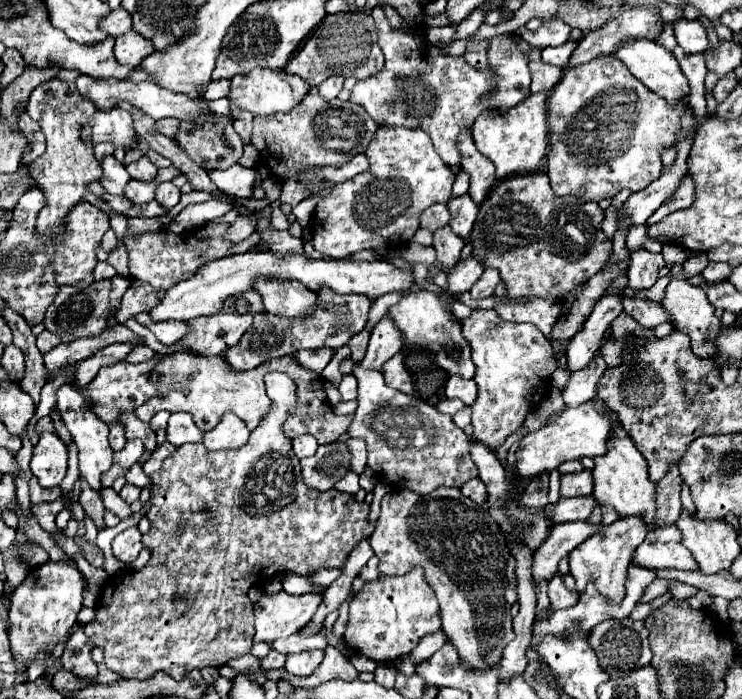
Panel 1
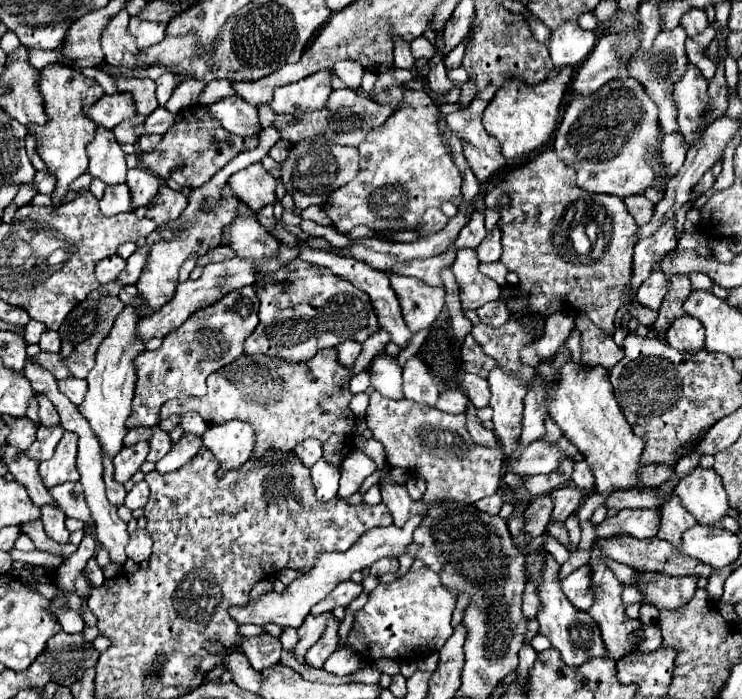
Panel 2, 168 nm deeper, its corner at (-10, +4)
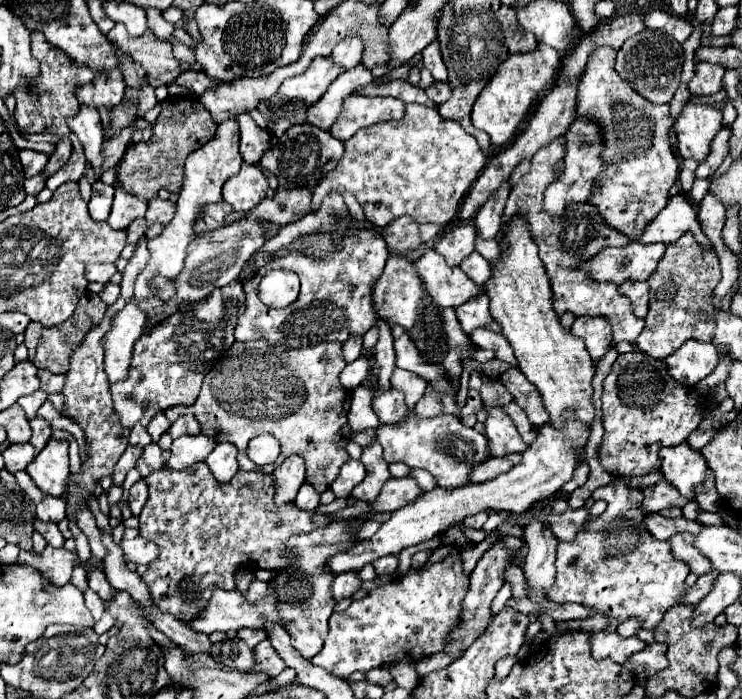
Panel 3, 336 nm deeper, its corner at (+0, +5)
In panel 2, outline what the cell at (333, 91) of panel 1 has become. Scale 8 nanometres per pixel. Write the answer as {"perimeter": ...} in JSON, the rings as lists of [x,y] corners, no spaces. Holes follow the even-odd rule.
{"perimeter":[[[344,60],[344,62],[336,62],[334,64],[334,74],[348,86],[348,88],[358,88],[362,74],[364,74],[364,66],[360,62],[352,62],[352,60]]]}

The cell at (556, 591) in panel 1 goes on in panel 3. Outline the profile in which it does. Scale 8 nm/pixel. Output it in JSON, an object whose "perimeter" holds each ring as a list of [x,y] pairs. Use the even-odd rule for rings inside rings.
{"perimeter":[[[614,479],[612,483],[598,487],[592,493],[592,499],[604,499],[608,503],[608,507],[600,517],[588,519],[588,525],[582,529],[582,533],[576,537],[574,543],[572,541],[558,543],[556,581],[546,591],[546,599],[554,601],[554,603],[580,603],[580,605],[596,609],[598,613],[608,617],[606,631],[616,631],[616,627],[630,617],[636,617],[644,629],[654,631],[656,625],[660,623],[662,615],[670,607],[678,605],[678,597],[688,589],[684,581],[690,573],[690,567],[684,561],[674,559],[668,541],[654,539],[650,535],[650,531],[646,529],[644,519],[646,519],[648,511],[638,509],[638,505],[642,505],[640,489],[630,489],[630,487],[626,487],[626,483],[622,483],[622,479]]]}

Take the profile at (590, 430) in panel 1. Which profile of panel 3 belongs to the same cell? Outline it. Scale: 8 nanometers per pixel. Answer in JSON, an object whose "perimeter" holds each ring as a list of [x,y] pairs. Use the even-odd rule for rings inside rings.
{"perimeter":[[[506,455],[500,459],[490,457],[488,461],[482,461],[478,467],[474,467],[474,471],[470,473],[470,483],[486,483],[492,481],[496,477],[500,477],[502,473],[508,473],[514,465],[518,465],[522,461],[522,455]]]}

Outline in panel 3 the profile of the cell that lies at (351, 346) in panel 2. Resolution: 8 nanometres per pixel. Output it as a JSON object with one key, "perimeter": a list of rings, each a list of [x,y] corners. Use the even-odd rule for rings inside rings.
{"perimeter":[[[352,337],[350,341],[346,341],[342,345],[342,353],[344,353],[344,359],[348,363],[356,361],[360,355],[362,355],[362,337]]]}

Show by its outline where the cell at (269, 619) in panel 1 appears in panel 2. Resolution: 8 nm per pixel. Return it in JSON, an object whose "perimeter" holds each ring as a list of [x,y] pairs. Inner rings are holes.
{"perimeter":[[[352,580],[340,582],[322,602],[318,602],[316,606],[312,606],[310,614],[312,614],[312,616],[318,616],[318,614],[322,614],[322,612],[326,612],[326,610],[334,610],[334,608],[338,608],[338,606],[344,606],[344,608],[346,608],[352,600],[356,600],[356,598],[360,596],[360,592],[362,592],[362,586],[360,586],[360,584],[356,584],[356,582],[352,582]]]}

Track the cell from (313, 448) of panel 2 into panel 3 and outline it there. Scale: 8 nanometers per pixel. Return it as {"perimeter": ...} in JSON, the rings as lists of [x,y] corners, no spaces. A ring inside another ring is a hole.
{"perimeter":[[[298,455],[288,457],[278,469],[274,469],[272,477],[274,477],[274,485],[276,485],[276,493],[274,493],[276,505],[292,503],[296,493],[298,493],[298,489],[304,483],[302,457],[298,457]]]}

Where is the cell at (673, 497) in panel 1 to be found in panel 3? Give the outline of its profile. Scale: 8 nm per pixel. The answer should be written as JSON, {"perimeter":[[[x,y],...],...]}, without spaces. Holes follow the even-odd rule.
{"perimeter":[[[678,533],[670,539],[672,545],[672,553],[676,559],[686,561],[686,565],[692,569],[692,573],[706,575],[712,571],[710,561],[706,561],[706,557],[702,557],[702,553],[694,547],[694,537],[690,533]]]}

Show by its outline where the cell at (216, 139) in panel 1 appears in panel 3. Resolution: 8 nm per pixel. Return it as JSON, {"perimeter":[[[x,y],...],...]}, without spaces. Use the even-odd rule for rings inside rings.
{"perimeter":[[[168,97],[160,103],[160,107],[162,111],[152,127],[152,137],[144,143],[130,145],[118,165],[118,185],[136,197],[142,197],[144,201],[156,197],[160,189],[178,193],[178,189],[182,189],[182,169],[186,157],[208,143],[216,133],[216,123],[210,119],[210,113],[202,109],[200,101]]]}

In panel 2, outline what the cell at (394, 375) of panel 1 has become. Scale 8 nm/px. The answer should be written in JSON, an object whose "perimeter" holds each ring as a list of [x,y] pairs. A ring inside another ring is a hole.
{"perimeter":[[[418,356],[406,360],[402,372],[402,390],[406,399],[434,407],[440,391],[428,366]]]}

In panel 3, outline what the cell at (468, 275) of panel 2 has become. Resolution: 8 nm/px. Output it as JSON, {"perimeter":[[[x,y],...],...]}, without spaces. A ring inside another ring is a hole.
{"perimeter":[[[480,295],[478,299],[472,299],[464,305],[460,305],[456,309],[456,315],[458,315],[458,321],[464,329],[464,333],[472,333],[474,329],[478,327],[486,327],[488,323],[492,323],[492,315],[488,311],[488,297],[486,295]]]}

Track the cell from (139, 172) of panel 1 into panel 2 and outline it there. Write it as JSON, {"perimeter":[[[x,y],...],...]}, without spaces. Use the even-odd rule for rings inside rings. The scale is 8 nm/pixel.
{"perimeter":[[[142,166],[130,168],[128,170],[128,180],[126,180],[130,192],[132,192],[132,206],[140,208],[150,202],[150,198],[158,192],[162,186],[162,180],[154,176],[150,170],[144,170]]]}

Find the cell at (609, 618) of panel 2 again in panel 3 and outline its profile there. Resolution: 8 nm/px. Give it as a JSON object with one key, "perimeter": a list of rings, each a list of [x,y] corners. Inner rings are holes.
{"perimeter":[[[606,631],[590,635],[590,641],[594,659],[612,659],[614,663],[626,663],[630,659],[630,653],[642,651],[646,647],[646,643],[636,637],[624,639],[618,633],[606,633]]]}

